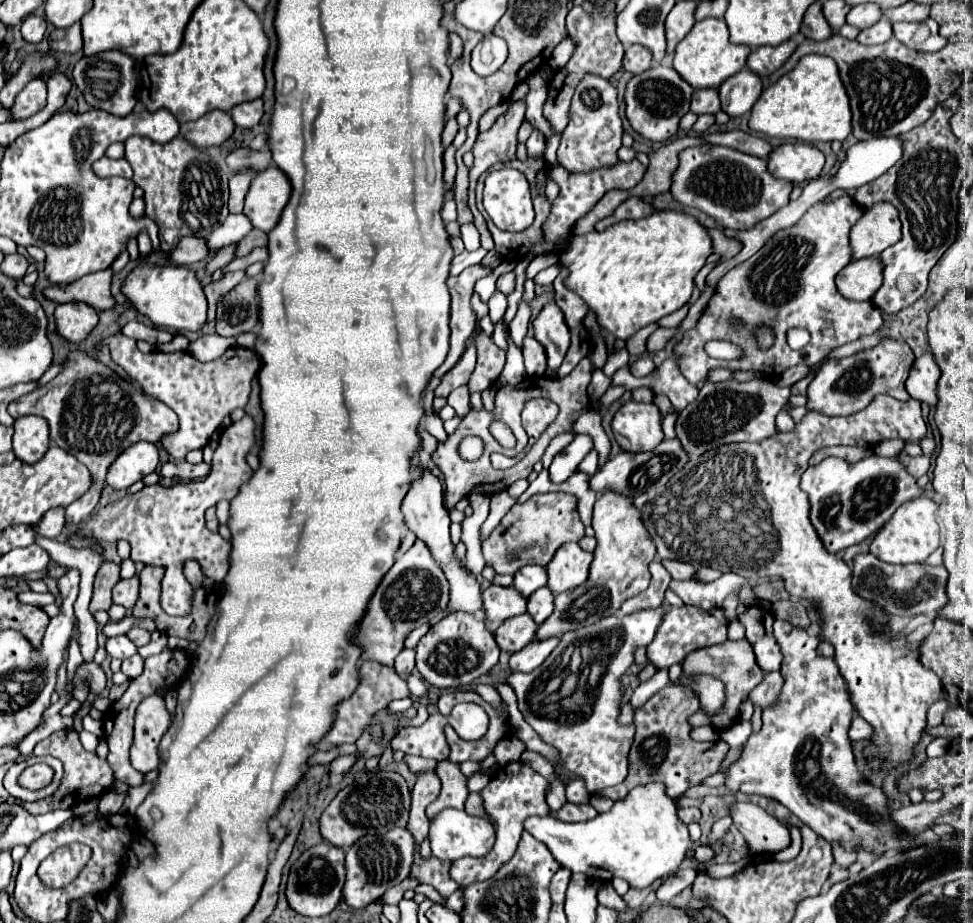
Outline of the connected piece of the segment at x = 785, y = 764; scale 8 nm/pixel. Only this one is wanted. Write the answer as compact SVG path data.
M774 621L774 637L780 643L784 655L782 661L784 687L778 705L762 713L760 733L748 737L742 757L728 767L726 787L748 795L756 793L756 795L768 795L772 799L776 797L776 801L786 805L796 817L802 819L802 823L806 823L826 841L840 841L846 847L864 847L874 855L908 847L908 839L892 831L892 821L888 819L886 813L886 795L878 785L864 783L862 771L854 763L848 729L856 715L856 707L852 705L848 687L834 659L820 657L816 653L816 645L820 641L808 629L794 627L788 621Z

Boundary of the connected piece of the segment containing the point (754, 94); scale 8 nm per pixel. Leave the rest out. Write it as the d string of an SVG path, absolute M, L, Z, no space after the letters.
M744 67L740 73L732 75L718 87L722 111L732 119L748 113L758 101L760 91L762 91L760 77Z

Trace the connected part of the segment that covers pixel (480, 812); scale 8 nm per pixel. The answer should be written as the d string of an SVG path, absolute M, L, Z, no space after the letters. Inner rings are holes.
M470 793L466 799L466 813L482 817L482 819L490 819L484 805L482 805L482 795L480 793Z

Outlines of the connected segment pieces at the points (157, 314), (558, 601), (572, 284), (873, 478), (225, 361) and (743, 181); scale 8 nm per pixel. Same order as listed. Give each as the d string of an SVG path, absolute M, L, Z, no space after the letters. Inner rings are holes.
M182 265L134 267L122 285L122 293L134 309L152 319L154 325L172 331L200 331L206 325L206 297L196 275Z
M612 491L600 495L594 505L592 529L596 531L598 545L594 551L594 561L590 565L588 581L574 591L564 591L556 595L554 613L536 631L538 641L552 637L560 639L560 635L568 631L594 625L596 621L614 615L626 599L646 591L650 585L648 565L656 557L656 547L652 545L652 539L642 523L640 511L630 503L630 499L624 499L622 495L612 495Z
M656 211L638 221L618 221L602 233L592 231L572 237L560 261L569 270L566 287L584 299L606 331L626 341L638 329L690 301L694 277L710 253L712 241L694 217L676 211Z
M878 455L856 463L826 457L820 465L810 465L802 473L802 489L810 497L810 521L830 553L838 553L874 535L902 503L924 495L924 489L916 485L916 477L912 477L896 457L888 459Z
M122 333L112 335L108 339L108 347L112 361L120 365L142 387L142 391L148 397L162 401L178 415L180 419L178 431L168 433L162 439L162 447L176 461L182 461L186 453L192 449L202 449L208 443L210 435L220 427L226 415L230 415L236 407L242 409L246 407L250 383L260 369L260 359L256 351L252 351L250 355L250 351L244 347L242 349L232 347L212 363L200 363L186 351L142 353L136 347L136 341L128 339Z
M716 145L684 149L672 179L672 195L684 207L694 207L714 217L724 229L746 231L788 205L794 183L768 173L766 161Z

